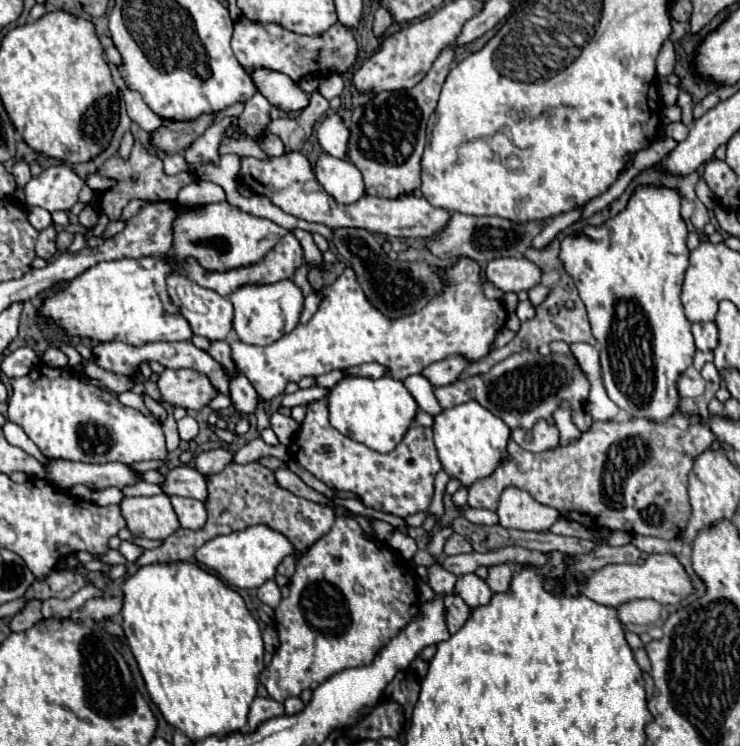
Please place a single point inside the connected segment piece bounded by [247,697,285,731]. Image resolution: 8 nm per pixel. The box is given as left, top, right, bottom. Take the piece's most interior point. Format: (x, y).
(263, 708)

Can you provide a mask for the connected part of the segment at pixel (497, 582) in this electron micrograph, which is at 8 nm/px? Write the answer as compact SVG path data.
M505 563L505 565L497 565L489 569L489 579L487 585L491 587L493 593L507 593L511 587L511 577L513 577L513 565Z

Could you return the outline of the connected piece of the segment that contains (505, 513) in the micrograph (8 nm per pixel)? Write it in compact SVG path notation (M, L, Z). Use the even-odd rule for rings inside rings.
M507 487L501 493L497 515L499 525L505 529L537 533L547 533L551 525L559 519L559 513L553 507L541 505L537 499L517 487Z

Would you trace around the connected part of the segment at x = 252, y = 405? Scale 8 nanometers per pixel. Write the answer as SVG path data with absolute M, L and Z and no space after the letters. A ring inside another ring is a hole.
M237 373L237 375L231 379L229 389L231 389L233 407L235 407L237 413L241 413L241 415L251 415L251 413L257 411L257 403L259 403L257 393L255 393L253 385L251 385L243 375Z

